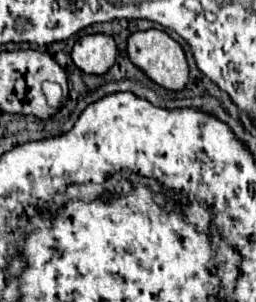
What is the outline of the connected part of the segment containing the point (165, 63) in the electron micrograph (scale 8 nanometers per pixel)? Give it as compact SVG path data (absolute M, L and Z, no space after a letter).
M140 30L130 34L128 38L128 58L132 60L132 64L136 64L140 70L144 70L148 74L148 78L152 78L156 84L170 88L170 90L182 90L188 82L188 64L186 64L186 56L182 46L168 36L164 30Z

